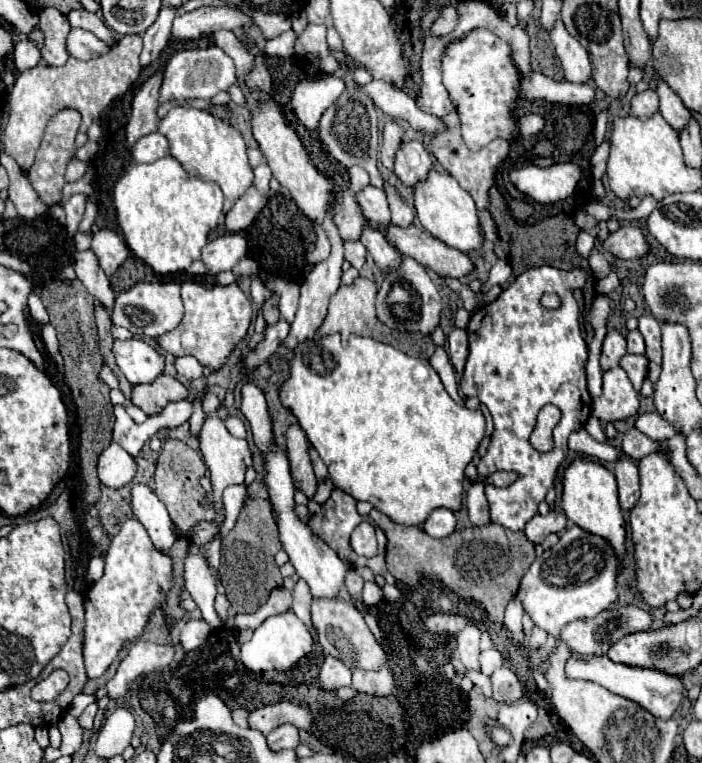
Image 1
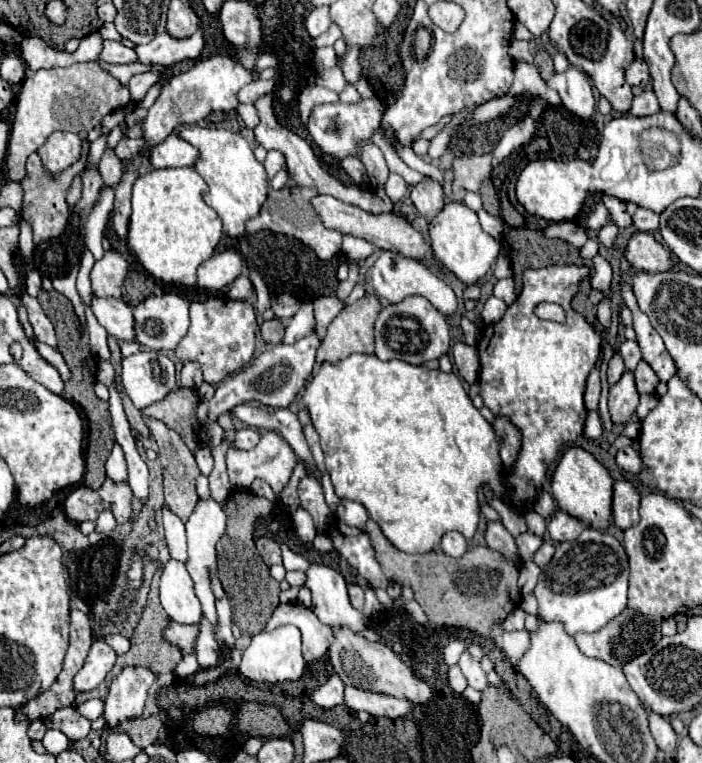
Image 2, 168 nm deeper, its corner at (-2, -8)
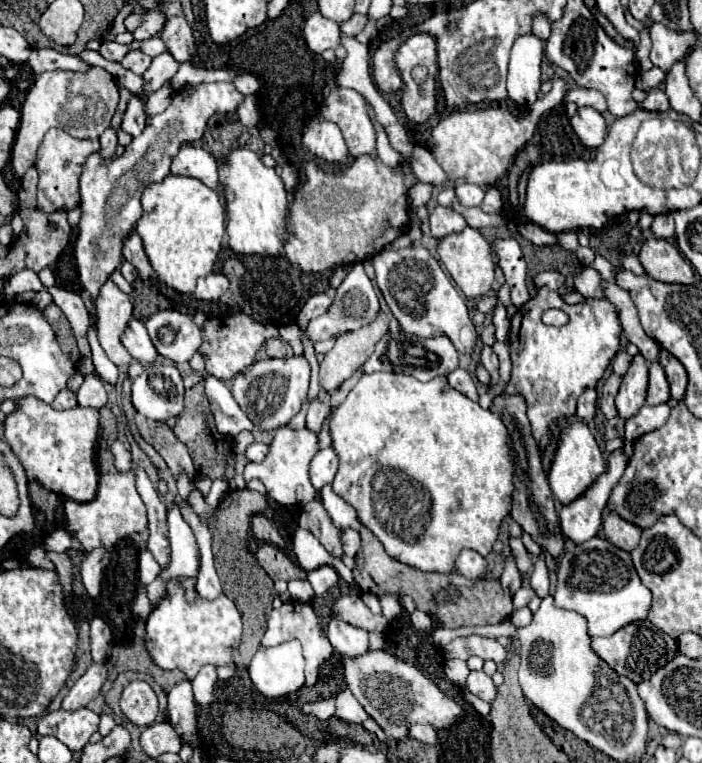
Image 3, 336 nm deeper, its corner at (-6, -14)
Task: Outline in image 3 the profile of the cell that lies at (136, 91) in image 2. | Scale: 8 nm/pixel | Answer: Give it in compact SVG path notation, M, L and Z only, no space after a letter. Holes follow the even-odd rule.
M133 96L131 102L129 102L129 106L127 106L127 112L125 112L125 116L123 116L121 130L129 132L129 134L135 138L135 136L139 136L139 134L145 130L145 126L147 126L145 120L147 120L147 118L145 118L145 112L143 112L143 104L141 104L139 98Z

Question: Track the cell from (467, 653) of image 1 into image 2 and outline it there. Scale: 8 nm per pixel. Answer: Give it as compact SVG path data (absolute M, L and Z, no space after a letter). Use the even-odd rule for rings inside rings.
M465 650L461 654L461 660L459 660L459 668L463 670L469 686L473 686L475 690L485 690L489 684L487 684L487 674L483 672L479 660L475 660L469 650Z

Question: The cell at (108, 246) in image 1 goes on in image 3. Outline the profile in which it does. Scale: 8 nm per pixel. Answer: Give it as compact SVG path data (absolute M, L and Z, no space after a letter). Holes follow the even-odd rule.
M111 280L105 282L99 290L99 298L95 304L97 310L97 332L99 344L107 352L109 360L117 366L131 364L131 354L125 350L121 338L127 330L129 320L133 318L133 302L131 298L121 292Z

